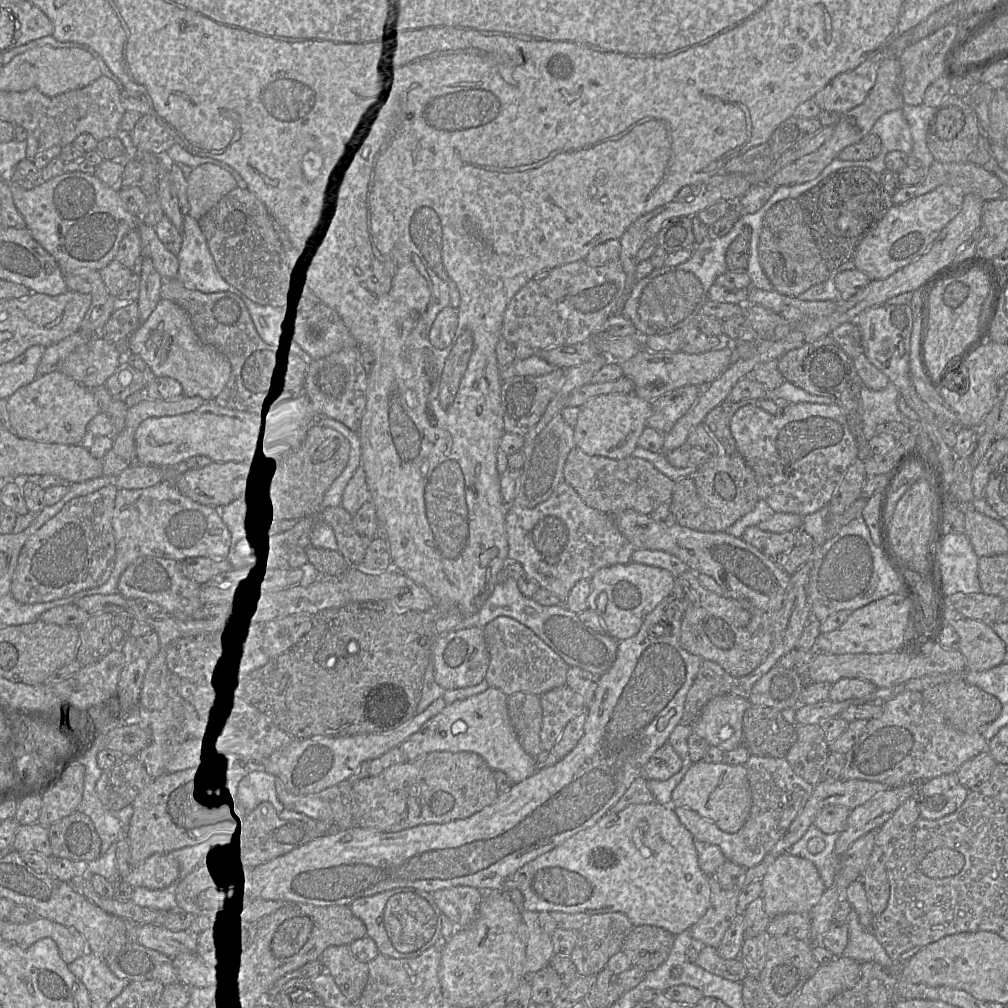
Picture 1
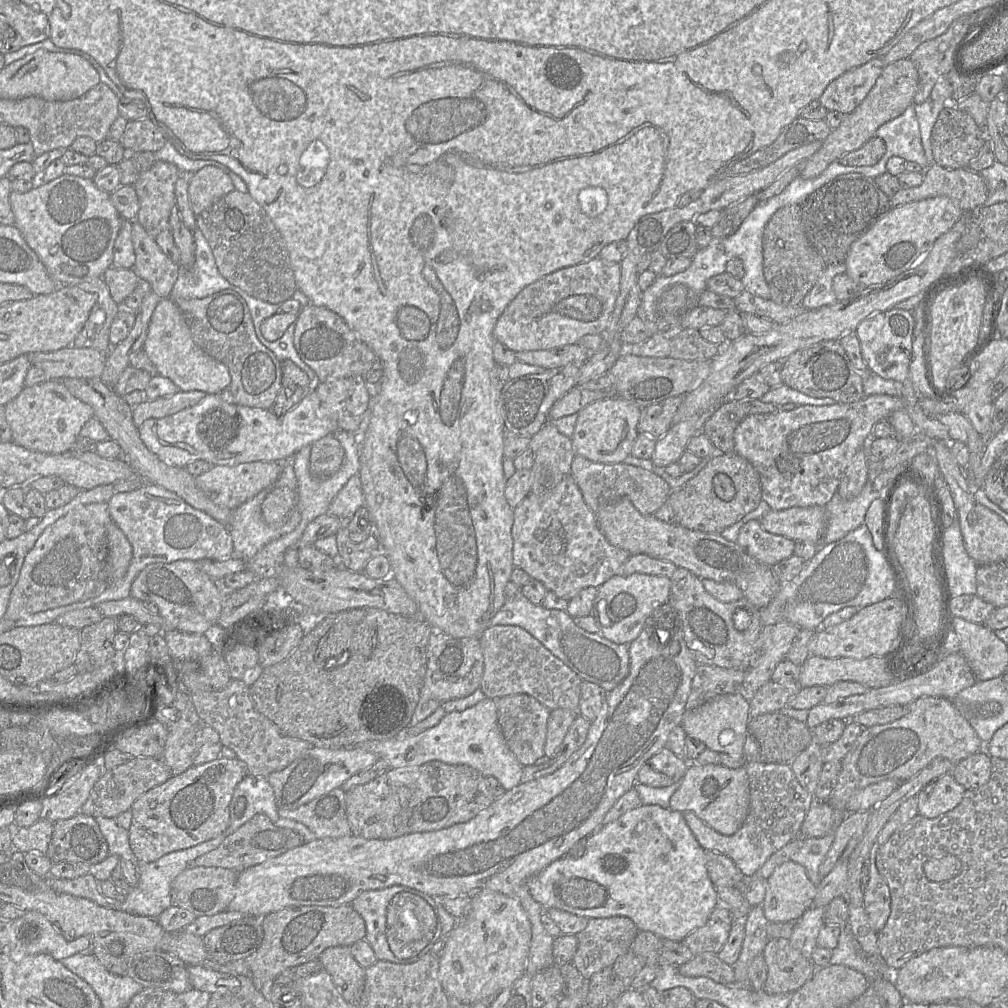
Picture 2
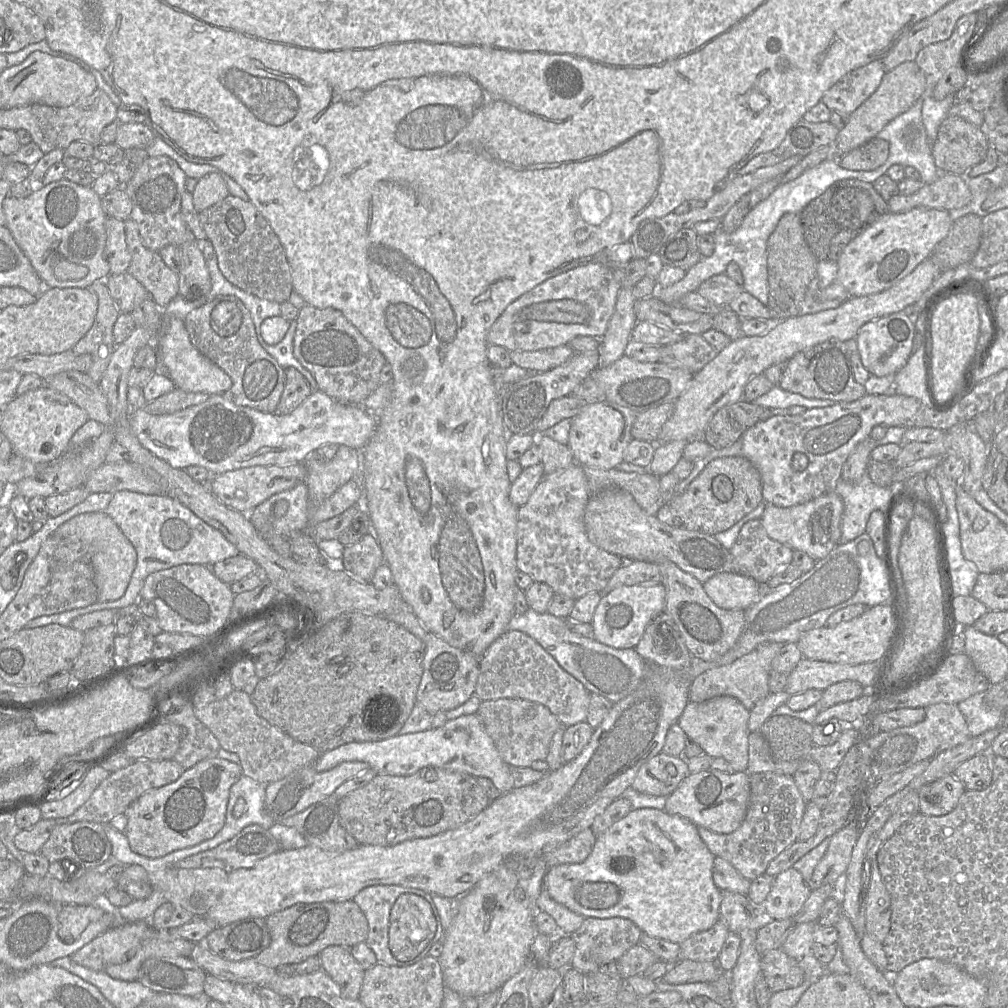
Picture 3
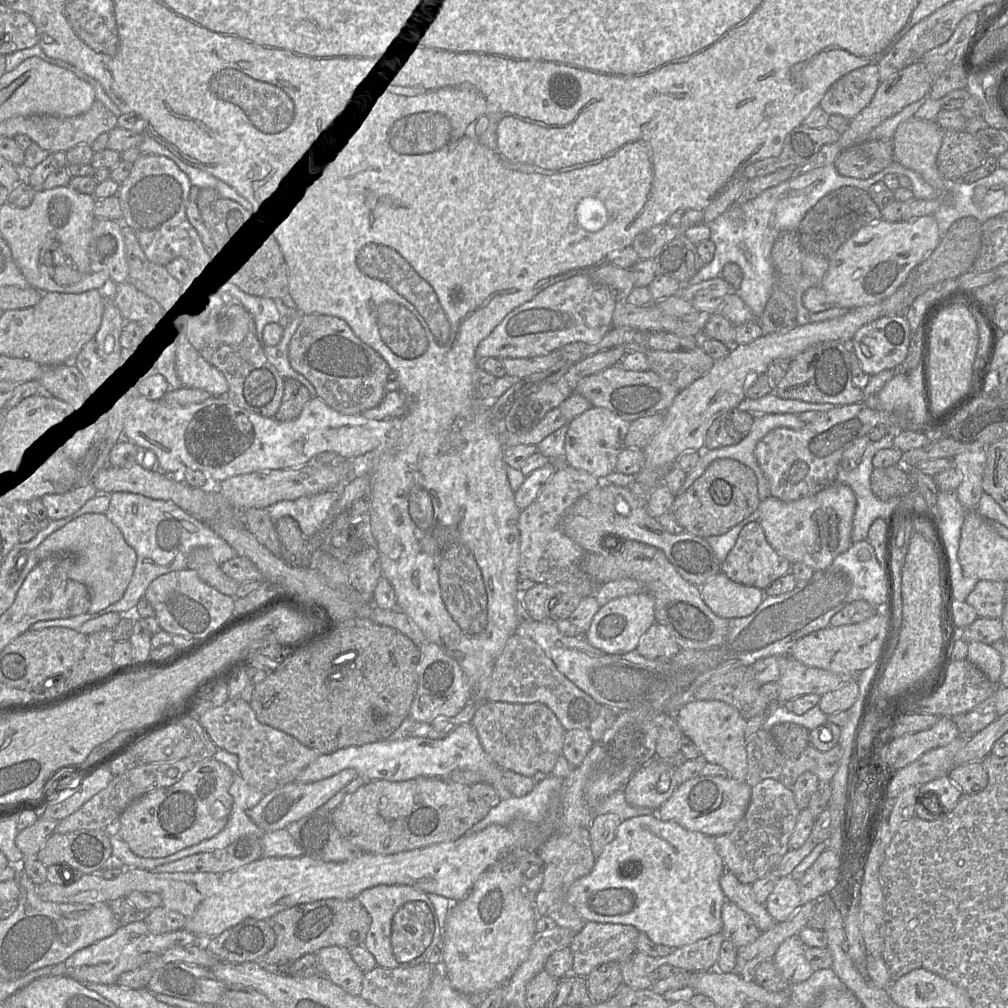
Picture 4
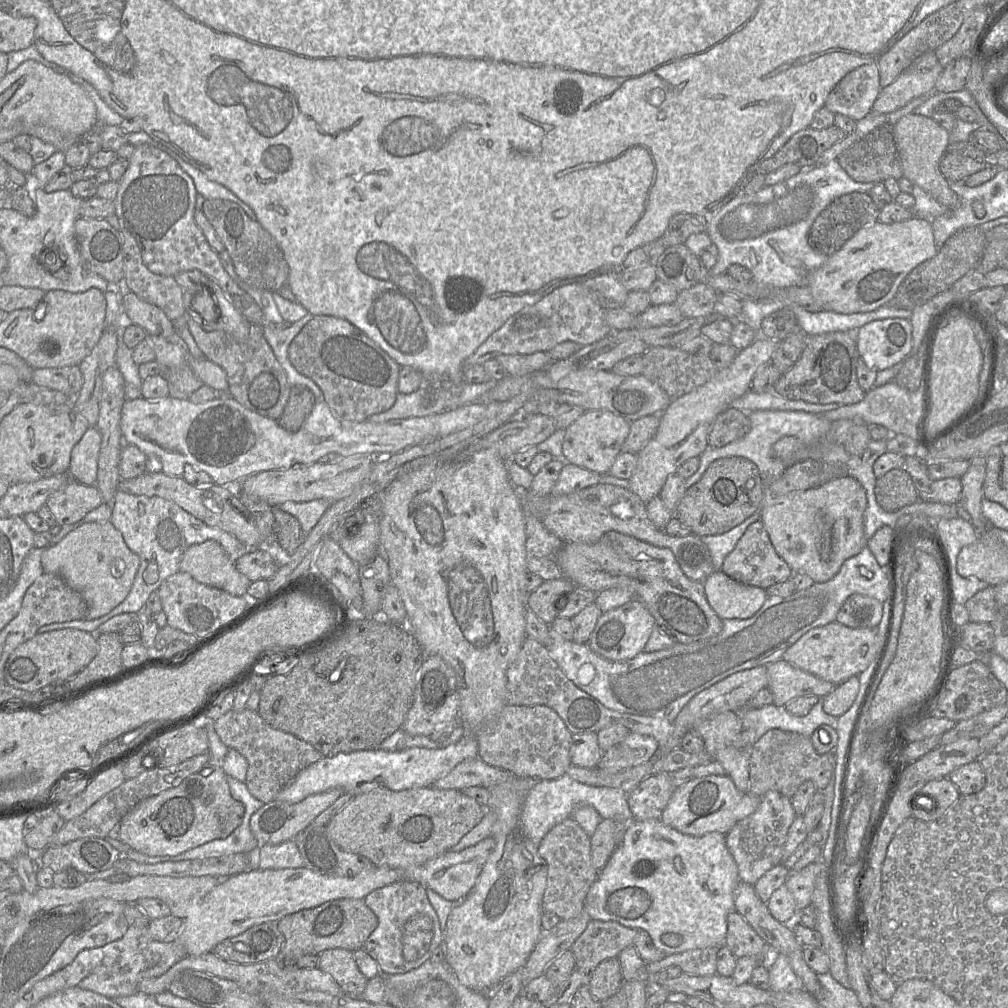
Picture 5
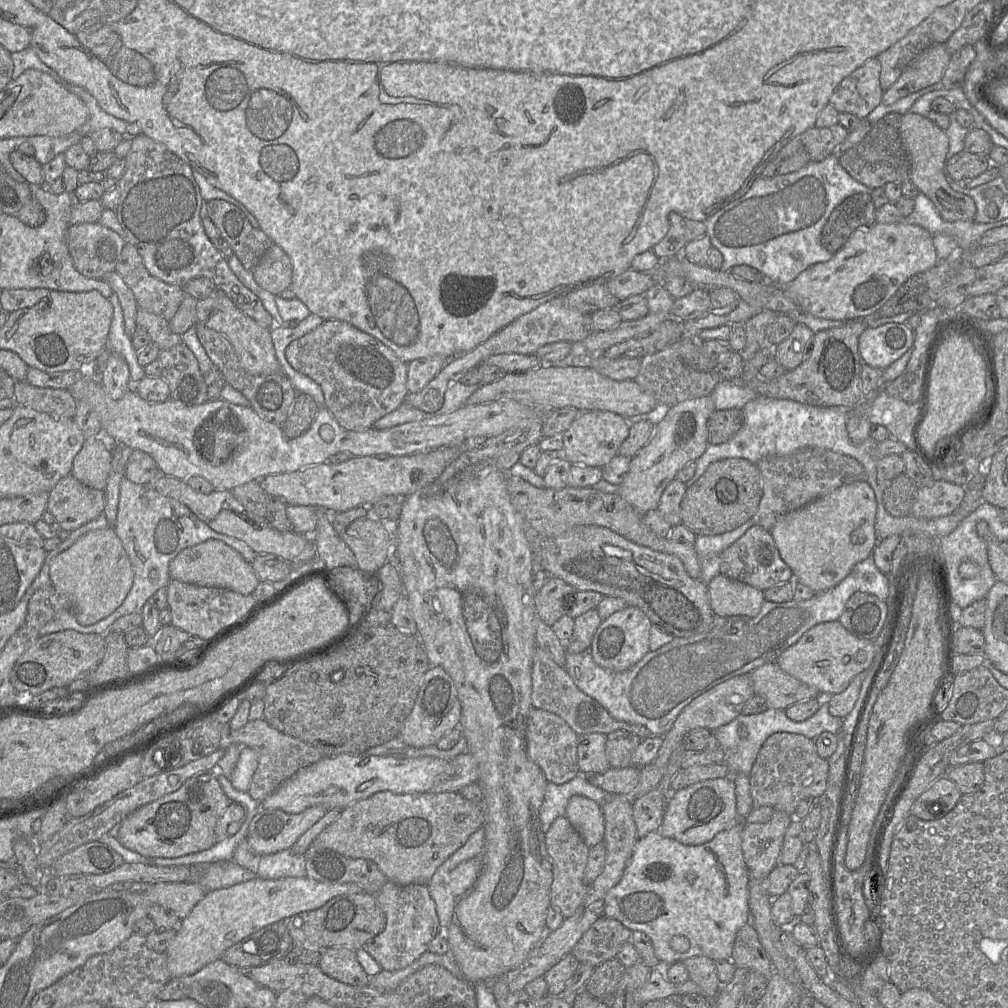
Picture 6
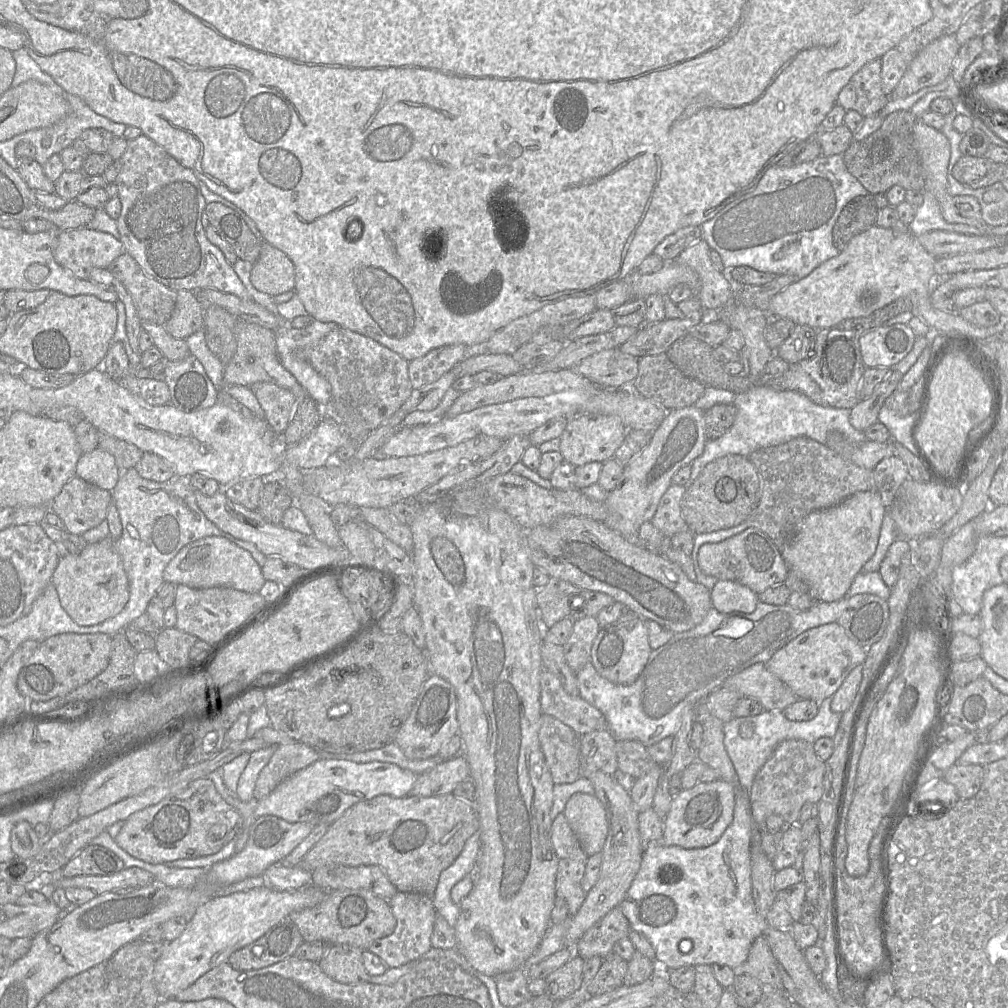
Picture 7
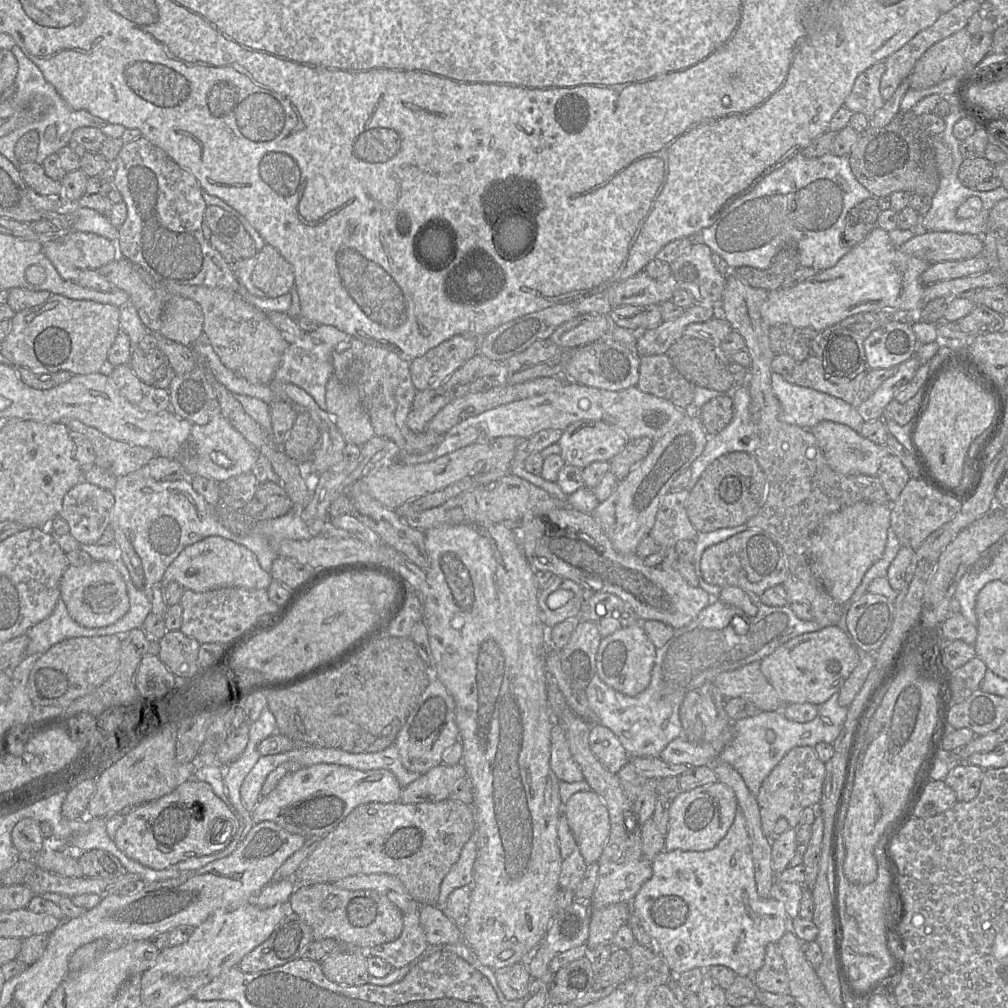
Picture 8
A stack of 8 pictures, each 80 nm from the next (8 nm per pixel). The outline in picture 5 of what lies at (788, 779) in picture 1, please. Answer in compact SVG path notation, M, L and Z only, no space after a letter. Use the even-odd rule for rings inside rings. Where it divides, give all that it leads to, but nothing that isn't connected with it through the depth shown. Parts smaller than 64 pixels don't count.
M775 790L759 797L754 813L740 820L727 834L726 844L737 867L740 881L754 885L767 871L782 863L783 846L796 817L791 799Z

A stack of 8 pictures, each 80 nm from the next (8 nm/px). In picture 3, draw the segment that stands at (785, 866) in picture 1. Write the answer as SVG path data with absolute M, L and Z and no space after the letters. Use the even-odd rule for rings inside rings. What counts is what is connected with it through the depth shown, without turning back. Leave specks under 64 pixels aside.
M791 867L774 877L771 890L759 907L766 920L784 920L795 916L812 890L801 873Z

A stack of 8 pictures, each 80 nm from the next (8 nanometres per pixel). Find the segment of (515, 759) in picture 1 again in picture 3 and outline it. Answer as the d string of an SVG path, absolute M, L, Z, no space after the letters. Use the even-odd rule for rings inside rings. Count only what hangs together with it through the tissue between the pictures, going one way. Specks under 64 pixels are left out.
M476 713L448 720L440 728L413 734L398 734L376 742L348 743L321 753L314 767L318 772L325 772L350 761L366 762L378 775L410 776L424 767L433 766L474 777L488 778L502 793L508 793L514 788L511 766L500 757L493 740L486 733Z

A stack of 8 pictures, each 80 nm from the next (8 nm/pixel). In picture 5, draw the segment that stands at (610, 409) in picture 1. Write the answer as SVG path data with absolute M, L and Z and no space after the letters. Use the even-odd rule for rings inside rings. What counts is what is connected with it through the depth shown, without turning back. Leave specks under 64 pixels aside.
M587 410L566 428L561 459L600 475L607 474L621 452L629 430L630 422L608 410Z

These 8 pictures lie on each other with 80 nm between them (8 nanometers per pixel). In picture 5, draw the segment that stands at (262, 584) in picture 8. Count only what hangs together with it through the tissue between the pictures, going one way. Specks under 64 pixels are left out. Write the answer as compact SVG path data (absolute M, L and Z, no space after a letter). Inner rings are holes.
M214 540L190 546L181 557L179 571L187 572L196 581L234 596L246 595L251 583L247 576L236 569L234 561Z

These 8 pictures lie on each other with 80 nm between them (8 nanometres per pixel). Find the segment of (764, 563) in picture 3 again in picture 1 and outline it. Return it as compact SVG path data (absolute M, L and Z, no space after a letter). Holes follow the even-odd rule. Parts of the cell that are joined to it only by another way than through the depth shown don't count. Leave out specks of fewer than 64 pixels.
M758 525L747 527L741 538L772 559L792 549L796 540L795 532L764 532Z

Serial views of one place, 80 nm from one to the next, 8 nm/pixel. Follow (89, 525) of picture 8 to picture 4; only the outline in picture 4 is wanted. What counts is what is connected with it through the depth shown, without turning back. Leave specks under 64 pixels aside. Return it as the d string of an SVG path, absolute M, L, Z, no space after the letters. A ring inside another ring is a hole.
M89 482L59 495L46 495L42 498L48 518L59 520L78 511L89 499L98 494L98 490Z

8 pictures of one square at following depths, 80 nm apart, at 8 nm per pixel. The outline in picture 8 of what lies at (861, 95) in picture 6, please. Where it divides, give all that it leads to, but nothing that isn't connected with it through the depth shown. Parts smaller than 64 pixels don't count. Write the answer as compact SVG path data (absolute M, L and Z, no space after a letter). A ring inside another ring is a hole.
M880 61L862 72L856 78L843 106L853 113L872 117L885 103L880 93L880 82L885 69L885 61Z

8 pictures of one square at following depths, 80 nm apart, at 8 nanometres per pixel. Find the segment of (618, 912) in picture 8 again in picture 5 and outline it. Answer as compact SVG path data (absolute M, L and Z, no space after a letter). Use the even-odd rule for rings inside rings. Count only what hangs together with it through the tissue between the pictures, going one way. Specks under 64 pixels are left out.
M591 920L571 947L576 970L589 975L601 962L633 946L638 930L614 921Z

